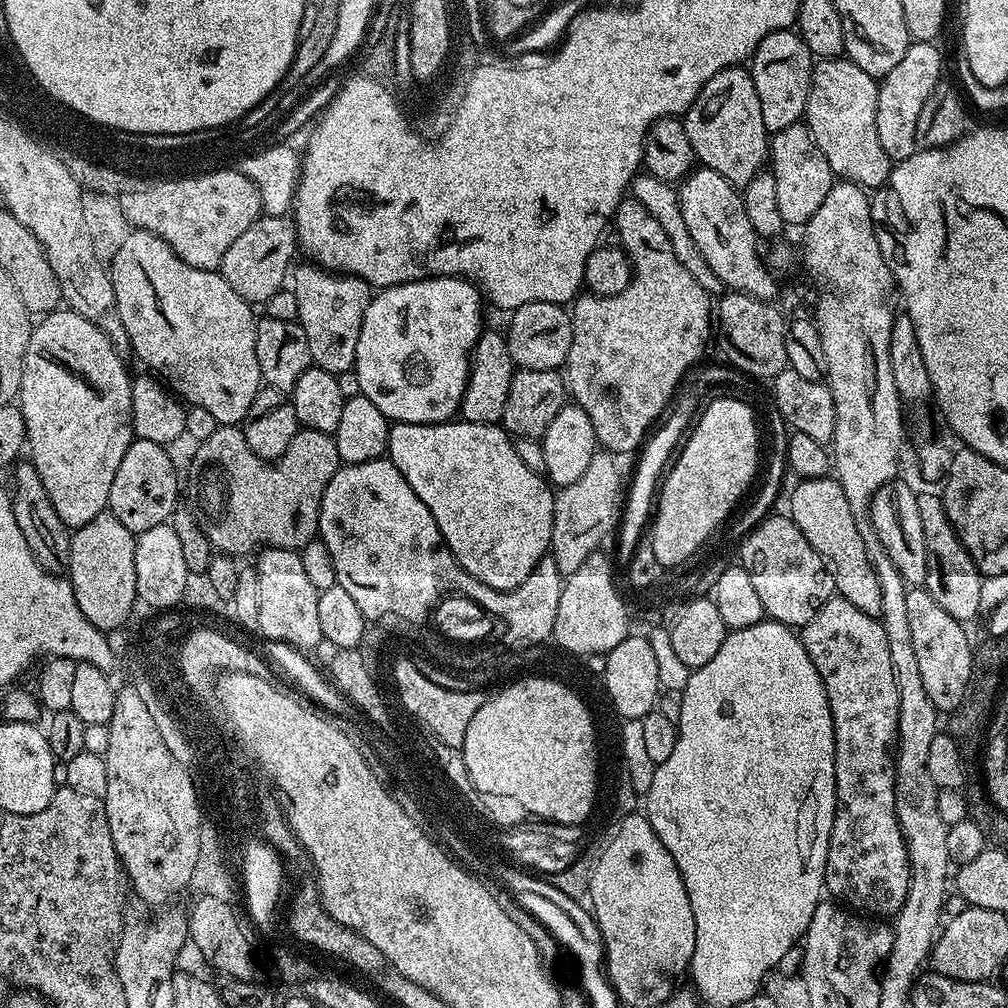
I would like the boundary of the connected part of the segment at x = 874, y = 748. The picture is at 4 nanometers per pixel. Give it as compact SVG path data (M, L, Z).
M833 598L826 601L822 610L818 610L818 614L814 614L814 618L799 629L798 635L822 678L822 686L830 702L830 714L834 718L836 817L832 823L832 842L828 845L824 887L829 897L843 902L849 909L876 918L895 917L902 902L906 902L910 866L908 847L904 844L904 835L896 817L894 798L898 686L894 686L894 666L890 666L886 630L877 617L862 614L858 606L850 606L845 600Z

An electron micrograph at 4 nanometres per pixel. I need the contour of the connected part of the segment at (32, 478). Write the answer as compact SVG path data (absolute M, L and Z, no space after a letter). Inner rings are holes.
M24 458L11 469L11 472L10 495L14 522L18 522L18 530L22 530L26 546L30 546L30 554L34 554L40 568L53 574L67 573L72 537L62 518L58 518L58 510L54 510L54 502L50 502L46 486L42 486L42 478L38 478L38 470L32 465L31 459Z

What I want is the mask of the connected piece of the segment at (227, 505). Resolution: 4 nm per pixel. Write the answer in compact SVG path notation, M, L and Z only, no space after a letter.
M217 426L214 434L199 441L195 448L196 453L192 452L190 456L194 462L194 472L186 472L186 482L194 482L198 490L200 504L194 512L217 553L241 558L247 552L255 553L265 546L299 550L319 533L322 494L326 494L330 478L334 478L342 466L333 433L301 427L290 442L286 454L271 462L260 459L246 442L243 431L236 426Z

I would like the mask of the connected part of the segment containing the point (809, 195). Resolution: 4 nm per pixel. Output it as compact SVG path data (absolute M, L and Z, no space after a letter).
M807 123L791 124L786 130L778 130L770 140L770 171L778 193L778 214L782 214L785 225L803 226L822 206L826 194L830 194L834 177L826 154L818 150Z

